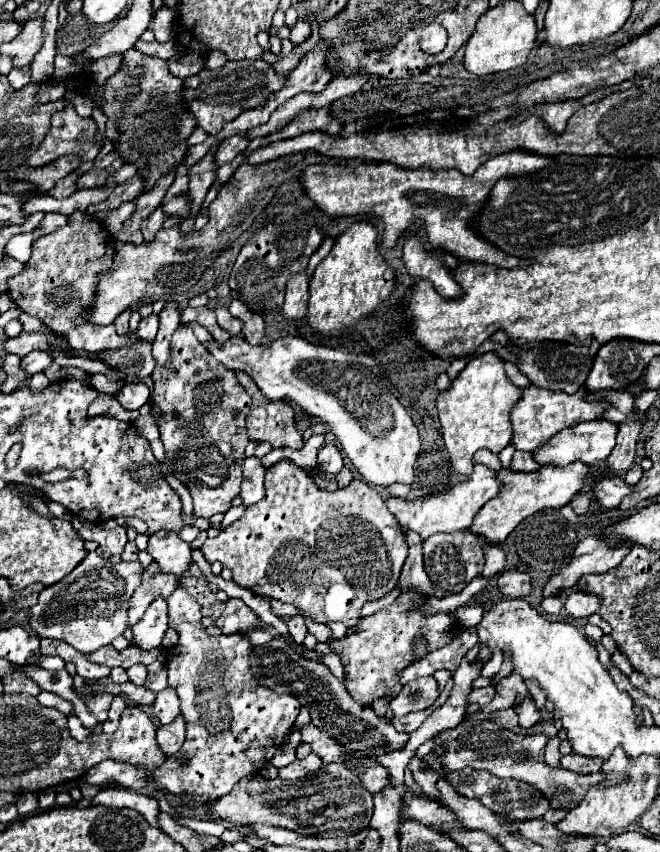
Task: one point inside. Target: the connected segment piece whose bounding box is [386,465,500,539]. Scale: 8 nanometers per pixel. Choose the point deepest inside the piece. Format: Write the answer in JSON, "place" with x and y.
{"place":[452,511]}

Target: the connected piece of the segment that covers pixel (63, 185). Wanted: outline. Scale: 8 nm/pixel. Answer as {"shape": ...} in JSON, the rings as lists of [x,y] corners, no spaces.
{"shape":[[[72,173],[68,177],[64,177],[60,183],[56,183],[56,187],[52,191],[48,191],[50,197],[56,197],[56,199],[64,199],[64,197],[70,197],[72,193],[78,191],[76,187],[76,181],[78,181],[78,175]]]}

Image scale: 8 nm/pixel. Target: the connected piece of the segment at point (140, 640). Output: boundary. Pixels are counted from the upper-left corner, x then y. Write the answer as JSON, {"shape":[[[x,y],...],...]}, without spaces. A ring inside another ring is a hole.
{"shape":[[[156,599],[144,613],[144,617],[132,627],[132,643],[144,651],[160,647],[168,629],[168,605],[164,599]]]}

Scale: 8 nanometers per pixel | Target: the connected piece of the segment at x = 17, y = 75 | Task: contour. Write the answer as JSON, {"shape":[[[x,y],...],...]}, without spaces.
{"shape":[[[30,65],[28,67],[22,67],[22,69],[12,69],[10,71],[10,75],[8,75],[8,81],[10,81],[10,85],[14,87],[14,89],[20,89],[22,85],[26,85],[26,83],[30,83]]]}

